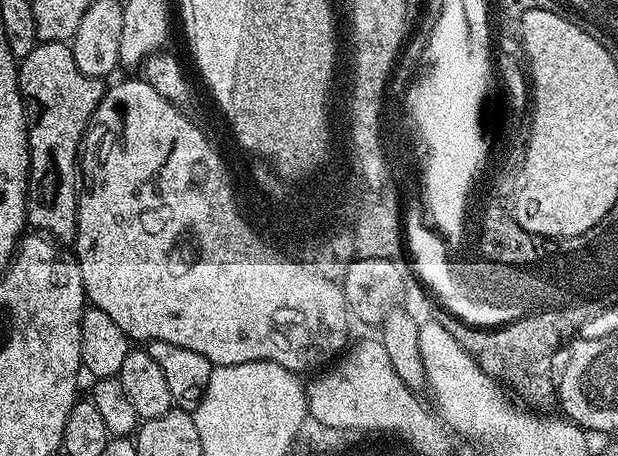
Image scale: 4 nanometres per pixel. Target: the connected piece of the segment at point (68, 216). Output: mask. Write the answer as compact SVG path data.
M41 42L26 54L24 60L19 61L18 75L20 77L20 97L24 100L24 114L28 117L28 211L26 213L26 224L29 229L43 234L56 241L61 246L68 246L76 239L76 206L78 203L78 161L80 159L80 149L84 143L84 133L88 130L88 124L92 120L94 110L100 104L100 99L104 97L106 84L103 79L95 76L82 74L78 70L78 62L74 62L74 54L71 47L65 42Z

